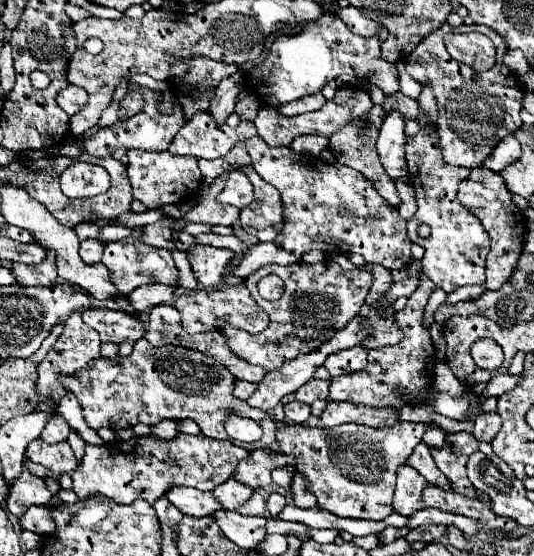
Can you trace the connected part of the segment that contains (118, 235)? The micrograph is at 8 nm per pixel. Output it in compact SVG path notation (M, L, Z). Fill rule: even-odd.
M106 225L101 227L100 242L107 243L110 241L118 241L131 236L133 228Z

